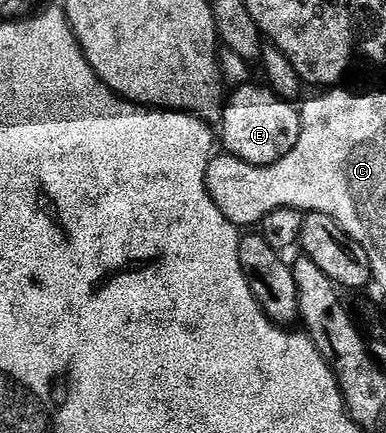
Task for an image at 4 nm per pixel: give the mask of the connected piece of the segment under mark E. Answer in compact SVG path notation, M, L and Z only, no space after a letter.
M246 83L236 90L237 93L228 98L227 104L221 114L219 122L219 141L225 144L224 152L230 157L238 157L252 165L270 165L283 155L287 155L299 143L299 131L301 130L301 114L298 106L292 100L278 97L272 89Z

